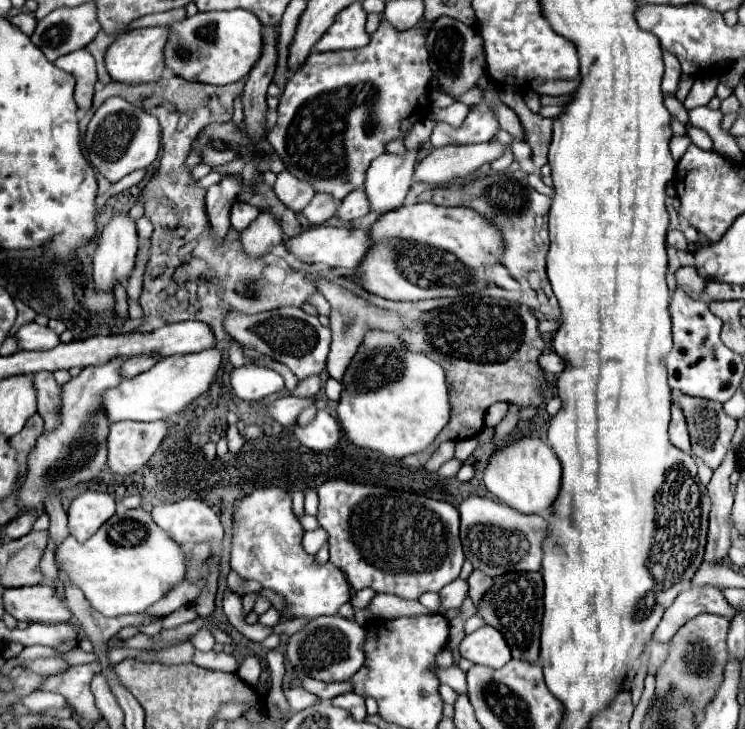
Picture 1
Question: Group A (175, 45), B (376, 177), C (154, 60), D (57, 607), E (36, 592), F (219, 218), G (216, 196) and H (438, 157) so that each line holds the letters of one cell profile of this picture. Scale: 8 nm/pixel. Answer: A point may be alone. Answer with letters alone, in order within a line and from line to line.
A
B
C
D E
F G
H

